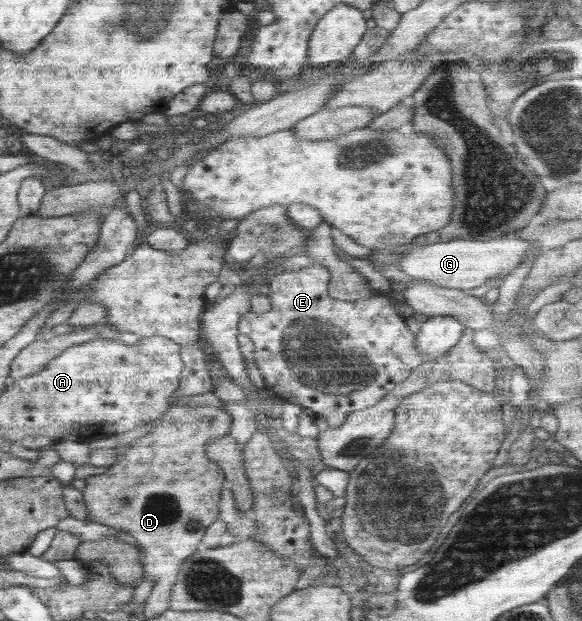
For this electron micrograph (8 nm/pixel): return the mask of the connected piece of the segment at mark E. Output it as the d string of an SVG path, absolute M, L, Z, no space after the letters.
M314 263L311 266L299 269L297 271L279 272L274 276L271 276L271 284L268 291L271 298L272 309L263 312L262 314L256 314L249 310L240 317L239 333L246 335L253 342L254 347L254 360L257 369L263 376L264 388L270 390L275 396L287 403L294 403L295 405L302 406L306 412L313 413L314 416L322 416L326 419L327 425L331 429L335 429L345 423L350 413L371 407L376 403L379 403L380 399L383 399L398 383L407 379L411 370L415 367L419 367L422 363L426 362L426 358L420 351L414 346L415 330L410 321L401 317L396 309L394 303L389 296L384 296L387 293L372 292L365 300L351 301L335 301L331 299L328 294L328 285L330 273L325 264Z

